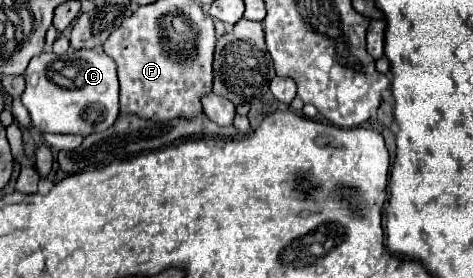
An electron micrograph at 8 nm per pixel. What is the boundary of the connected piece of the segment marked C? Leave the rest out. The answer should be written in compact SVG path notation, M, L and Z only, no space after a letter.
M75 49L65 55L41 53L31 59L25 71L25 91L21 95L23 105L31 115L31 123L41 133L75 133L75 135L91 135L109 129L119 115L119 81L115 61L97 49Z

